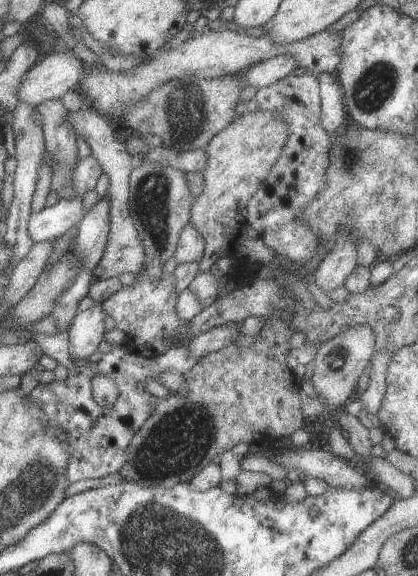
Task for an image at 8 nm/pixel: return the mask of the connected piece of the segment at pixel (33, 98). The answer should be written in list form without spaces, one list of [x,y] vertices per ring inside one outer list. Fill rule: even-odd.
[[[64,49],[44,55],[37,64],[32,66],[23,76],[19,85],[19,102],[37,106],[46,100],[61,98],[68,90],[76,90],[85,76],[85,63],[77,52]]]

